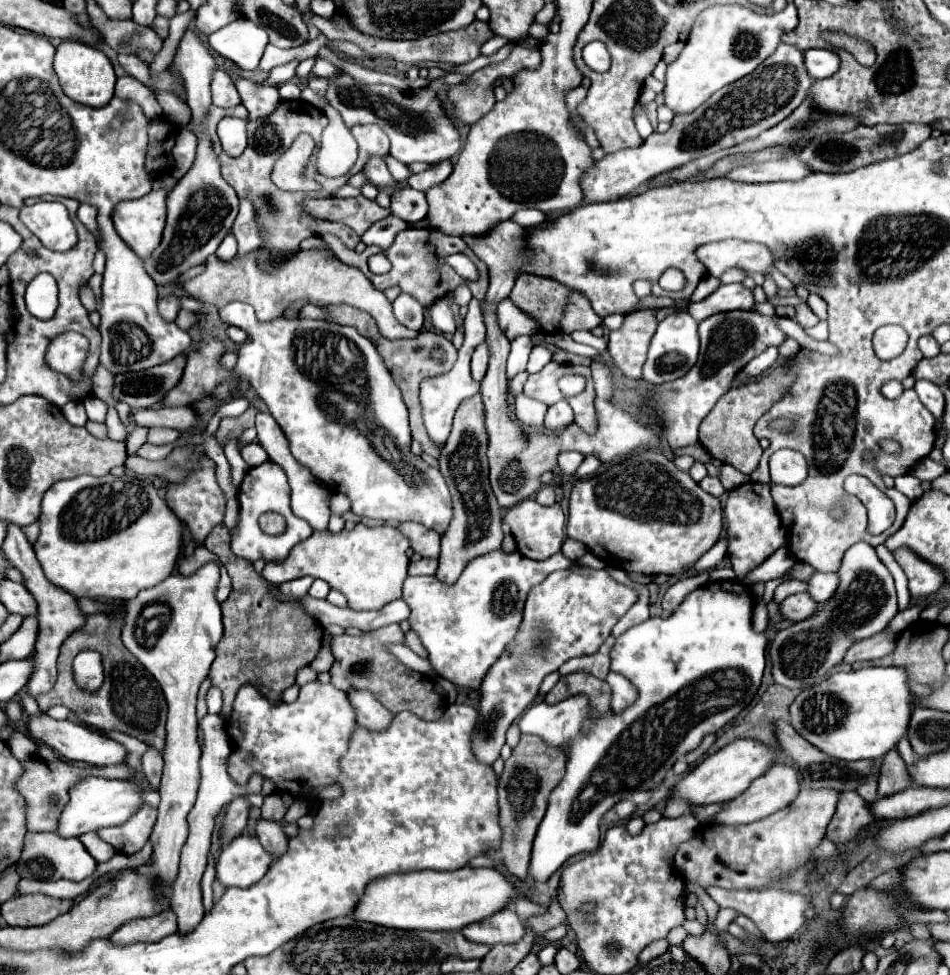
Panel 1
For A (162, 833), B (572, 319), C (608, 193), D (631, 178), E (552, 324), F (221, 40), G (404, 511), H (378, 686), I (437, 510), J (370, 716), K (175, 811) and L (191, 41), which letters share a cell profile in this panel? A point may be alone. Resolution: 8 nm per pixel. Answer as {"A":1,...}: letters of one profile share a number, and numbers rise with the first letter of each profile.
{"A":1,"B":2,"C":3,"D":3,"E":4,"F":5,"G":6,"H":7,"I":6,"J":8,"K":1,"L":9}

